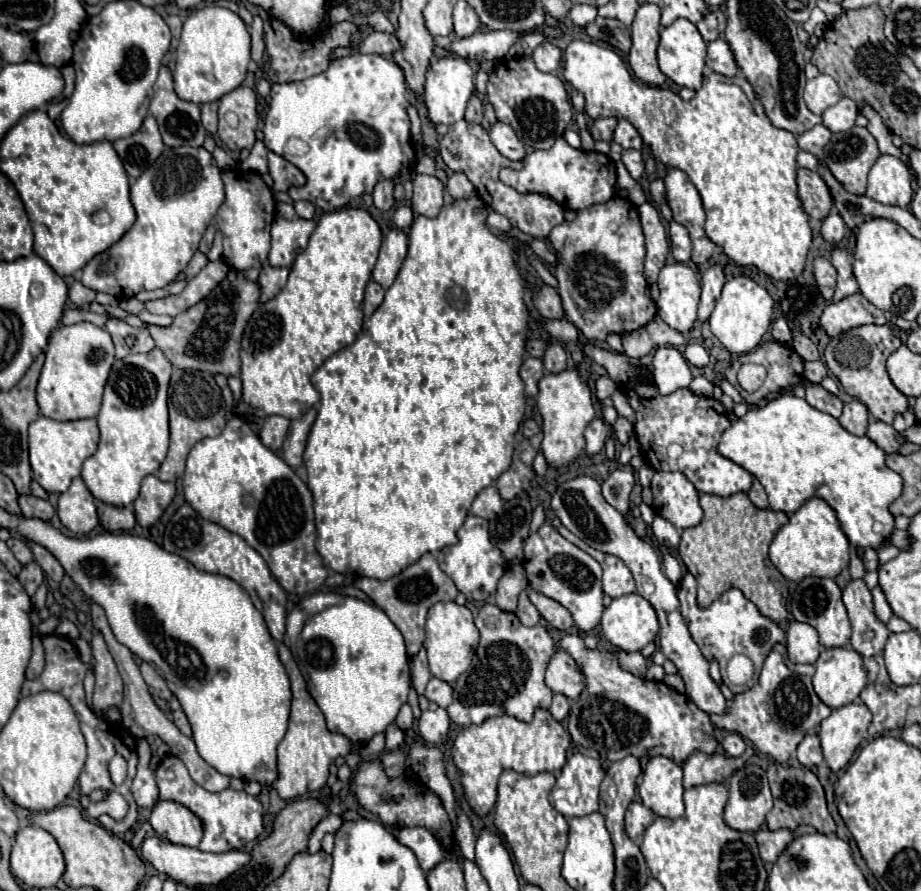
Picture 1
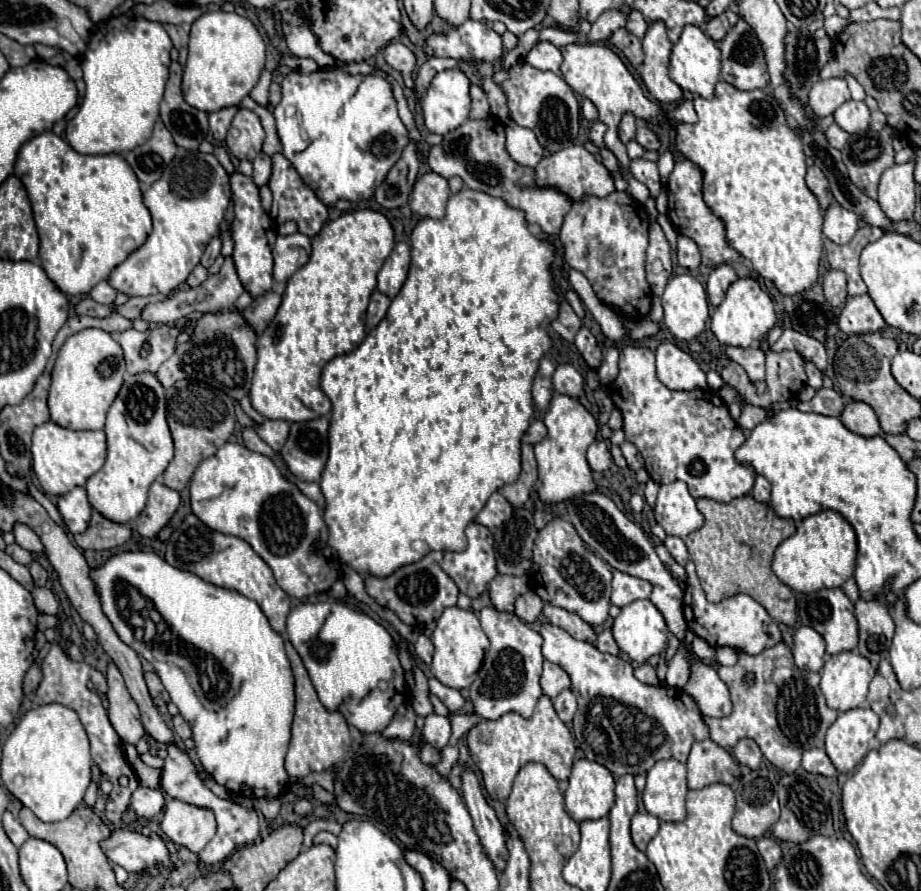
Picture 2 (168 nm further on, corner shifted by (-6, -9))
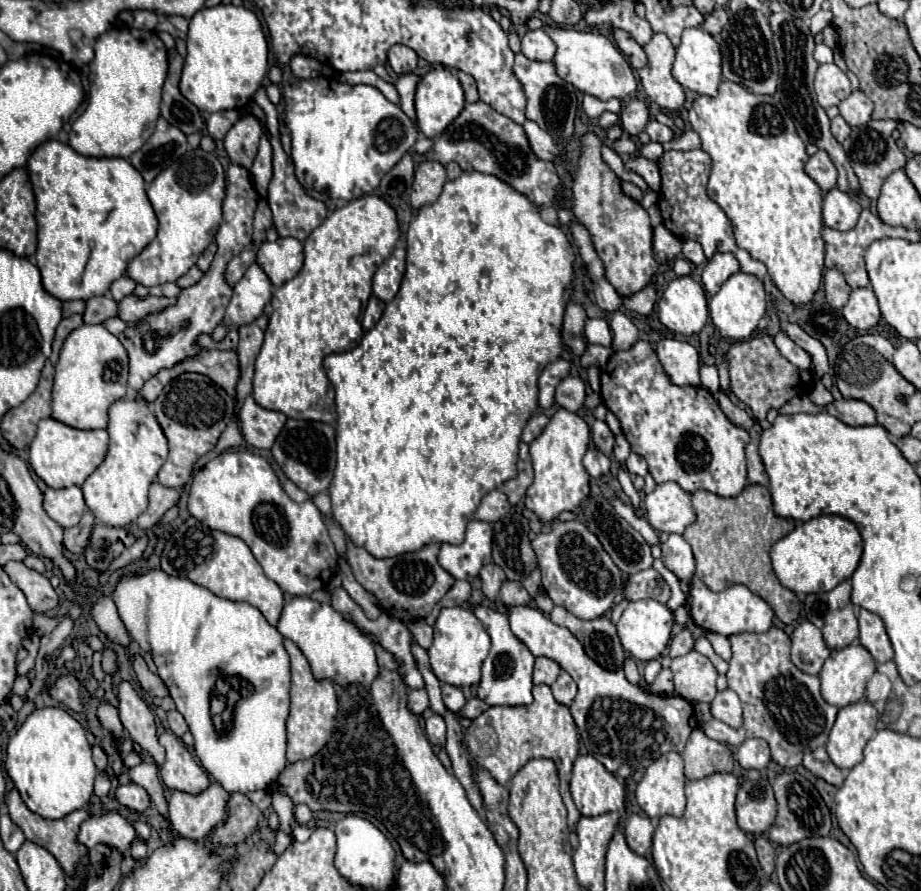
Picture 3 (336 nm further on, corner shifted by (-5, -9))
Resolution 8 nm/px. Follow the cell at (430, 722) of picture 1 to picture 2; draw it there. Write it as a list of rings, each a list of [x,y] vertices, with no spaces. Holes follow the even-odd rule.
[[[428,715],[426,723],[424,723],[424,739],[436,747],[436,749],[444,749],[448,739],[450,739],[450,721],[448,717],[442,715]]]

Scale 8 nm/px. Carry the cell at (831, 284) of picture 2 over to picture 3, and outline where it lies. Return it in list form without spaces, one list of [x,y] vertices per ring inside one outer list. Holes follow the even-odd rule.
[[[827,269],[825,275],[823,275],[823,285],[825,285],[827,303],[833,309],[841,309],[847,303],[849,293],[851,293],[851,287],[847,285],[843,273],[837,271],[837,269]]]

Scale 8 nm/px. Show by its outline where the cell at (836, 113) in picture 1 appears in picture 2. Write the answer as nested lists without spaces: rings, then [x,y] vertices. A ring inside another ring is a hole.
[[[846,101],[846,105],[840,105],[834,111],[836,123],[848,131],[848,133],[858,133],[866,131],[870,125],[870,109],[866,107],[864,101]]]

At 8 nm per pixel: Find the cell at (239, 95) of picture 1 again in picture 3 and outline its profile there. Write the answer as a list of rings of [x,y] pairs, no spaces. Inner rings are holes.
[[[243,115],[231,131],[225,135],[225,149],[229,159],[245,169],[251,169],[253,159],[257,155],[259,139],[261,139],[261,123],[253,115]]]

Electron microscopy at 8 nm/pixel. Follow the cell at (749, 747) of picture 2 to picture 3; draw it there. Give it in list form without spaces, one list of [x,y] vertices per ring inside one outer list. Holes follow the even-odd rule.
[[[745,739],[737,749],[737,761],[743,769],[765,769],[769,763],[769,745],[763,739]]]

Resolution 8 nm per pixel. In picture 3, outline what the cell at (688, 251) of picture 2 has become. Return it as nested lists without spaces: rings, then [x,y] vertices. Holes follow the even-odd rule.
[[[683,241],[683,251],[681,251],[681,257],[683,259],[687,259],[689,263],[693,263],[693,265],[701,265],[701,263],[705,263],[707,259],[705,259],[705,255],[703,255],[703,249],[701,249],[701,245],[697,245],[697,241]]]

